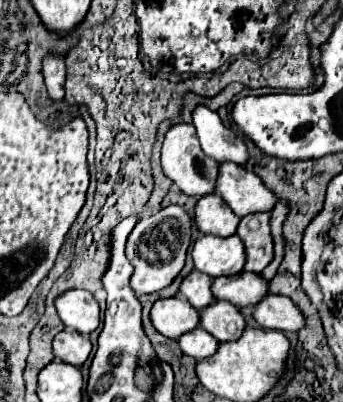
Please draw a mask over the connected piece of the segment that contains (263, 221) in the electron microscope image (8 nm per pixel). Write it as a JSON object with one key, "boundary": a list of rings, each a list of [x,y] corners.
{"boundary":[[[256,213],[256,215],[242,217],[236,233],[244,241],[246,251],[248,251],[248,263],[244,269],[252,273],[262,273],[264,267],[274,259],[270,215]]]}

